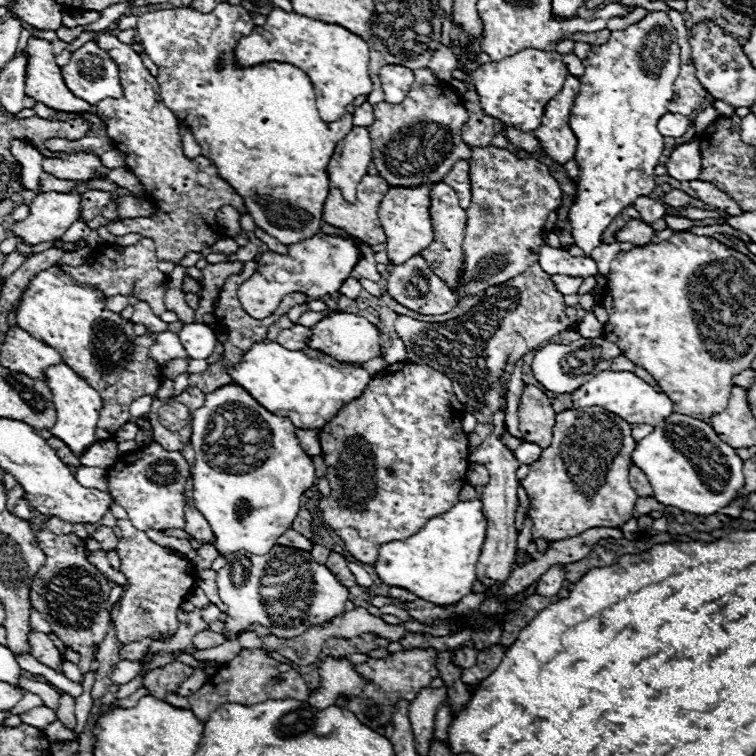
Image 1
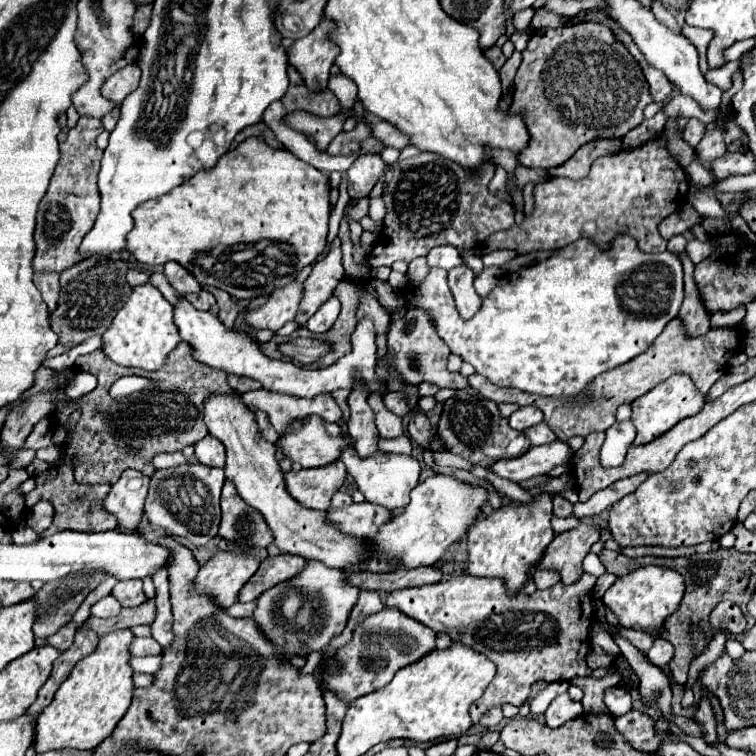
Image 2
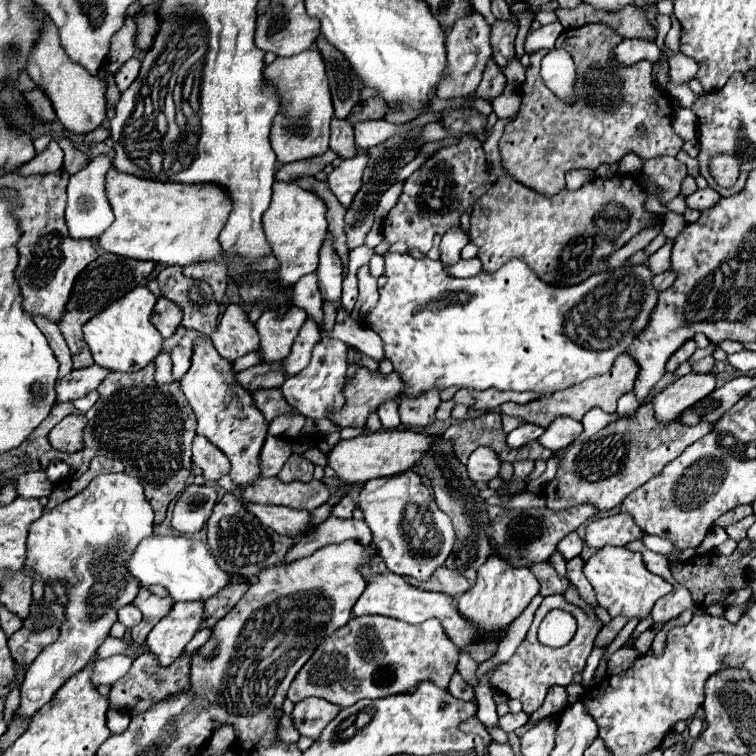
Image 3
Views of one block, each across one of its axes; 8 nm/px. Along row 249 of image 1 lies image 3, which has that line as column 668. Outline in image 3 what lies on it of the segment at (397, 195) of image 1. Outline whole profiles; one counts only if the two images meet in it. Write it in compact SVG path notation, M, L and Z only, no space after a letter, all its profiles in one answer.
M690 372L686 376L680 376L674 384L670 384L652 398L656 422L660 424L676 422L682 416L682 412L686 412L696 402L706 398L714 390L714 386L716 386L714 374Z

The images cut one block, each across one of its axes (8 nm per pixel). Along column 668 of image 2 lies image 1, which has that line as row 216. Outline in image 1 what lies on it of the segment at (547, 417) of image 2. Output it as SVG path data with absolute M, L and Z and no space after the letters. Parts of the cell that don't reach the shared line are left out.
M366 174L360 184L358 184L358 194L356 194L356 202L350 204L342 198L342 192L338 188L332 188L328 192L328 198L324 202L324 214L322 214L322 220L332 224L332 226L340 226L342 230L348 230L348 234L360 238L362 242L374 246L374 244L384 244L386 242L386 236L384 236L384 230L378 222L378 208L380 208L380 202L384 198L384 194L388 192L388 184L384 182L384 178L380 176L370 176Z

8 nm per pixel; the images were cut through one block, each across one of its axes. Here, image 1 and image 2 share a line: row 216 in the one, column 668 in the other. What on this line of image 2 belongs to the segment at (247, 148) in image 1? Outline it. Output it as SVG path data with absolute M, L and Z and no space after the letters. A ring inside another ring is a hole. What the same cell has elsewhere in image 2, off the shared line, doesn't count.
M618 236L608 252L602 252L590 240L582 238L558 250L546 262L520 268L516 274L504 274L500 278L500 284L496 284L496 290L492 288L492 292L482 298L480 312L476 312L472 320L462 320L456 312L452 292L446 284L446 270L442 268L430 268L418 288L408 282L404 290L410 292L412 304L416 308L422 308L430 316L436 334L446 342L450 352L458 354L464 362L470 362L476 372L488 378L492 384L504 388L518 388L522 392L540 396L572 398L580 394L598 374L626 364L634 356L642 354L664 330L664 326L678 314L684 299L683 287L682 264L678 254L646 254L640 252L634 238ZM624 280L630 280L630 286L634 286L636 294L640 294L646 302L652 302L646 304L648 312L640 312L640 316L634 316L632 312L620 308L618 290ZM648 294L654 294L654 298L650 300Z

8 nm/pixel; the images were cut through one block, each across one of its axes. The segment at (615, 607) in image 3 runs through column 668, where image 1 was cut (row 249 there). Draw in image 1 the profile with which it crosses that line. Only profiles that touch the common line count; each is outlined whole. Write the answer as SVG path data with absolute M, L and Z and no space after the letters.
M648 12L638 24L610 34L606 44L592 46L582 60L584 74L580 76L580 90L574 106L570 108L570 130L576 136L576 162L580 168L576 202L570 208L572 238L586 256L600 246L600 236L606 226L626 208L632 206L638 196L648 196L654 190L654 168L664 148L664 136L656 124L664 116L666 104L674 94L674 80L680 70L680 46L676 30L666 12Z

